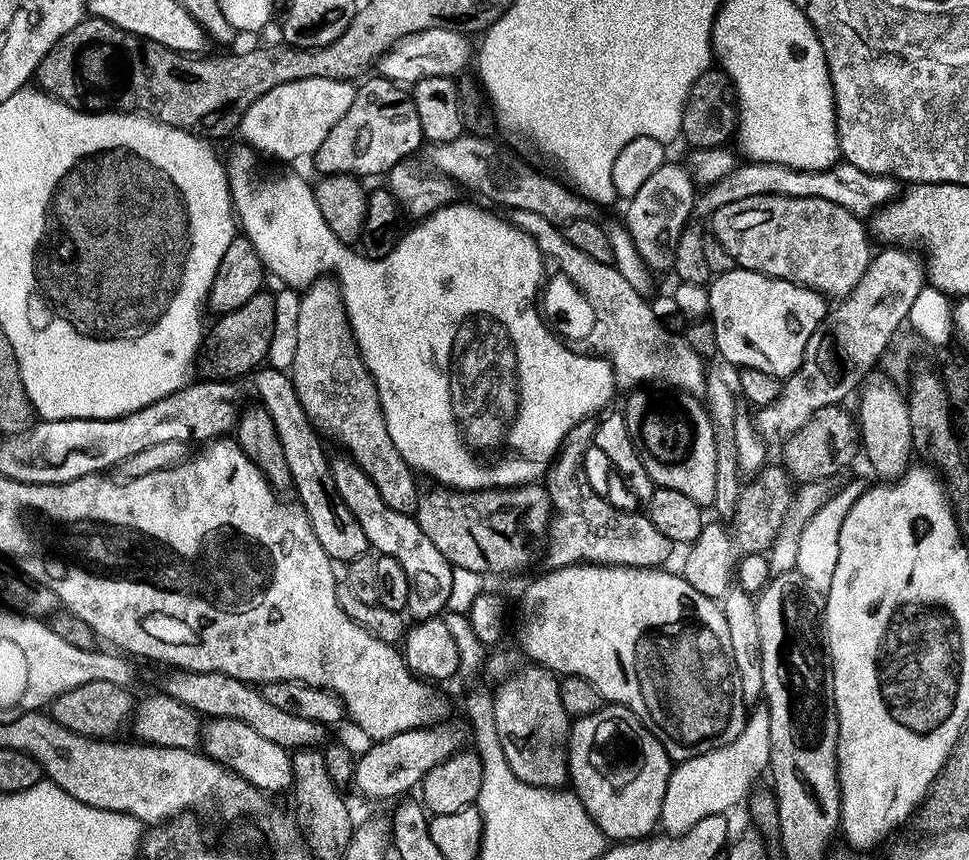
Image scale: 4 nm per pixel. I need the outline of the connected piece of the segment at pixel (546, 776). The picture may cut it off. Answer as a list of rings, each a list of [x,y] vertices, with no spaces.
[[[527,666],[519,672],[513,671],[499,681],[500,689],[495,689],[492,701],[494,702],[494,726],[498,730],[496,741],[502,746],[502,754],[522,782],[539,788],[563,789],[569,783],[568,774],[568,734],[570,731],[570,717],[562,706],[560,680],[557,673],[549,668]]]

